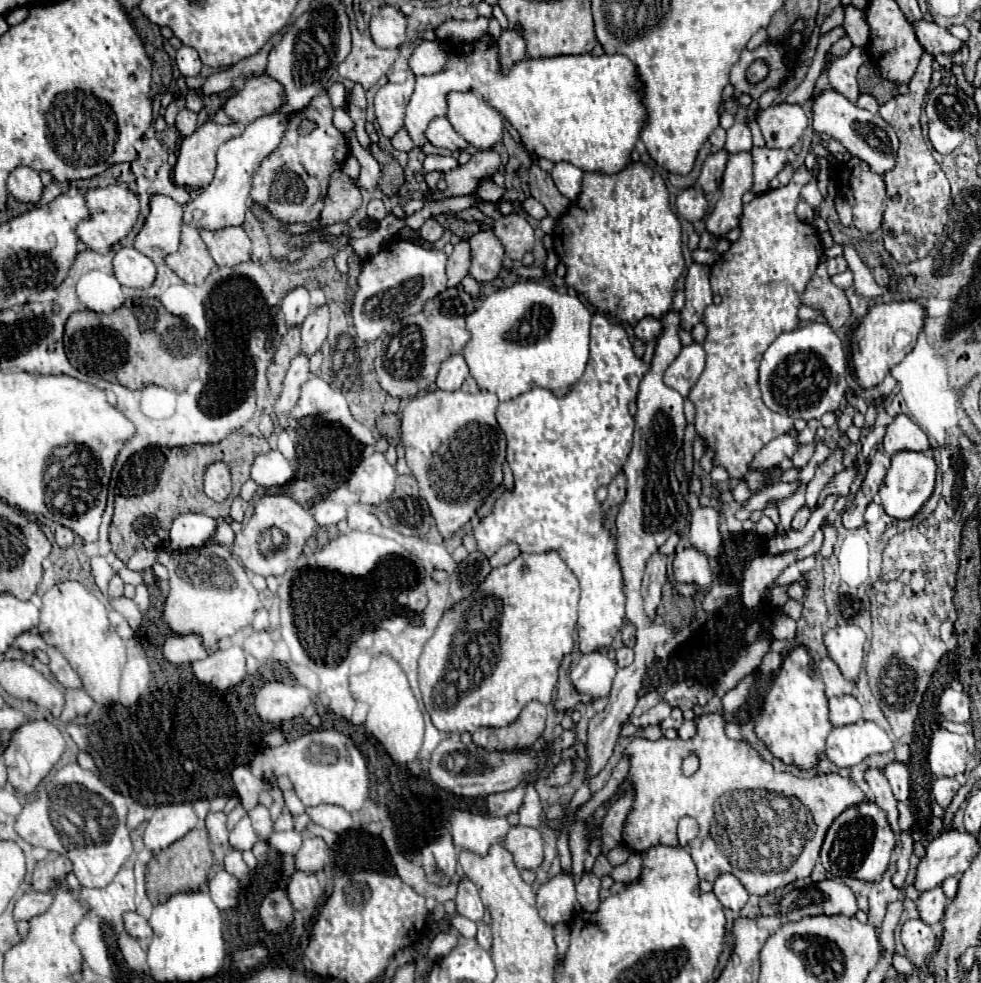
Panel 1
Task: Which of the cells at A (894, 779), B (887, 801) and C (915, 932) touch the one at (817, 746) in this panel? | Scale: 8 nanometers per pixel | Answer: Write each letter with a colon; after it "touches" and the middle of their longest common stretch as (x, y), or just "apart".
A: apart
B: apart
C: apart

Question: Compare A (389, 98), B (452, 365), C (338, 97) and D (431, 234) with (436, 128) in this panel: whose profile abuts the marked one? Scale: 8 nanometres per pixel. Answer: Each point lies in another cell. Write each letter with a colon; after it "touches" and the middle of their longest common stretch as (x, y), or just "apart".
A: apart
B: apart
C: apart
D: apart

